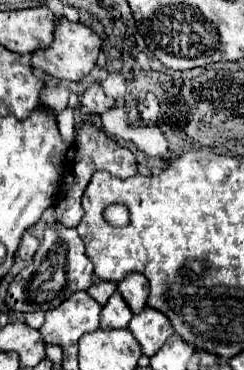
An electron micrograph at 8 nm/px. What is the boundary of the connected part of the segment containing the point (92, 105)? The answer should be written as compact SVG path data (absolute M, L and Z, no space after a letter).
M93 82L81 98L81 112L85 112L85 114L93 114L93 112L103 114L111 106L115 106L115 98L105 96L105 92L101 88L101 82Z

